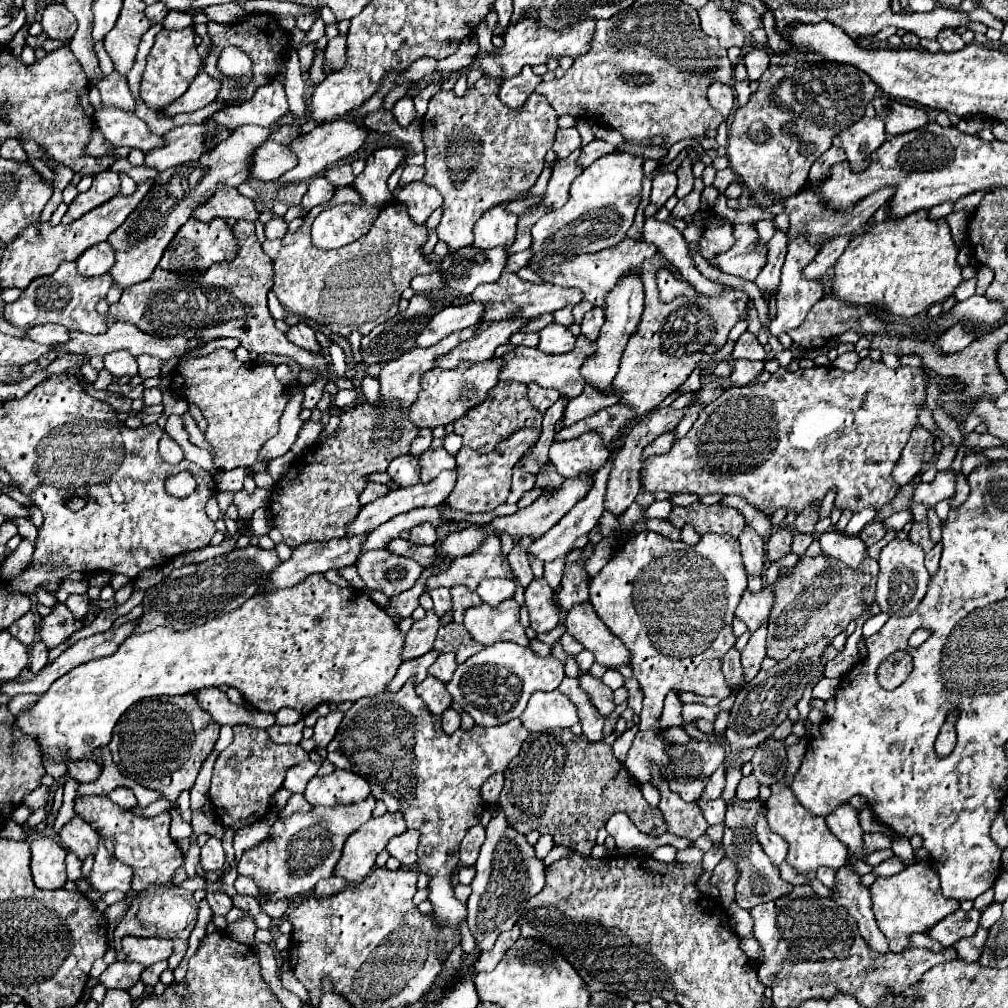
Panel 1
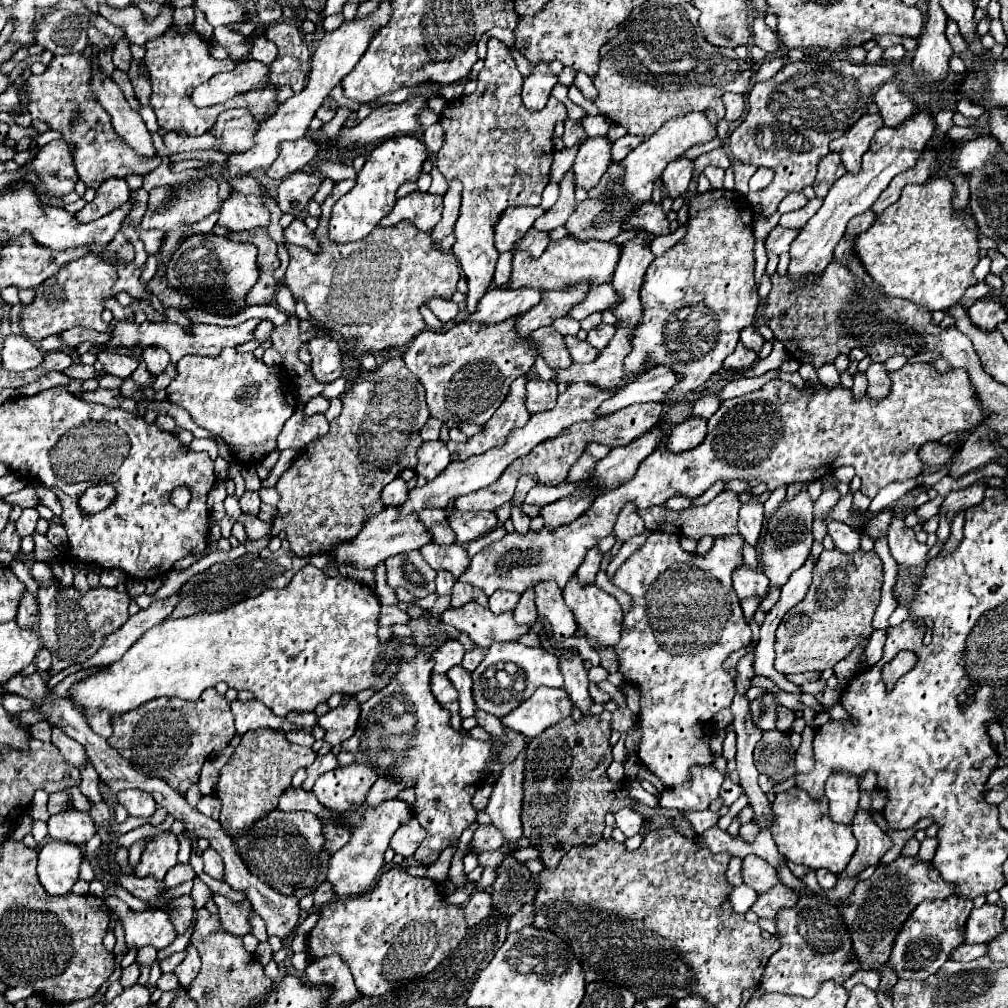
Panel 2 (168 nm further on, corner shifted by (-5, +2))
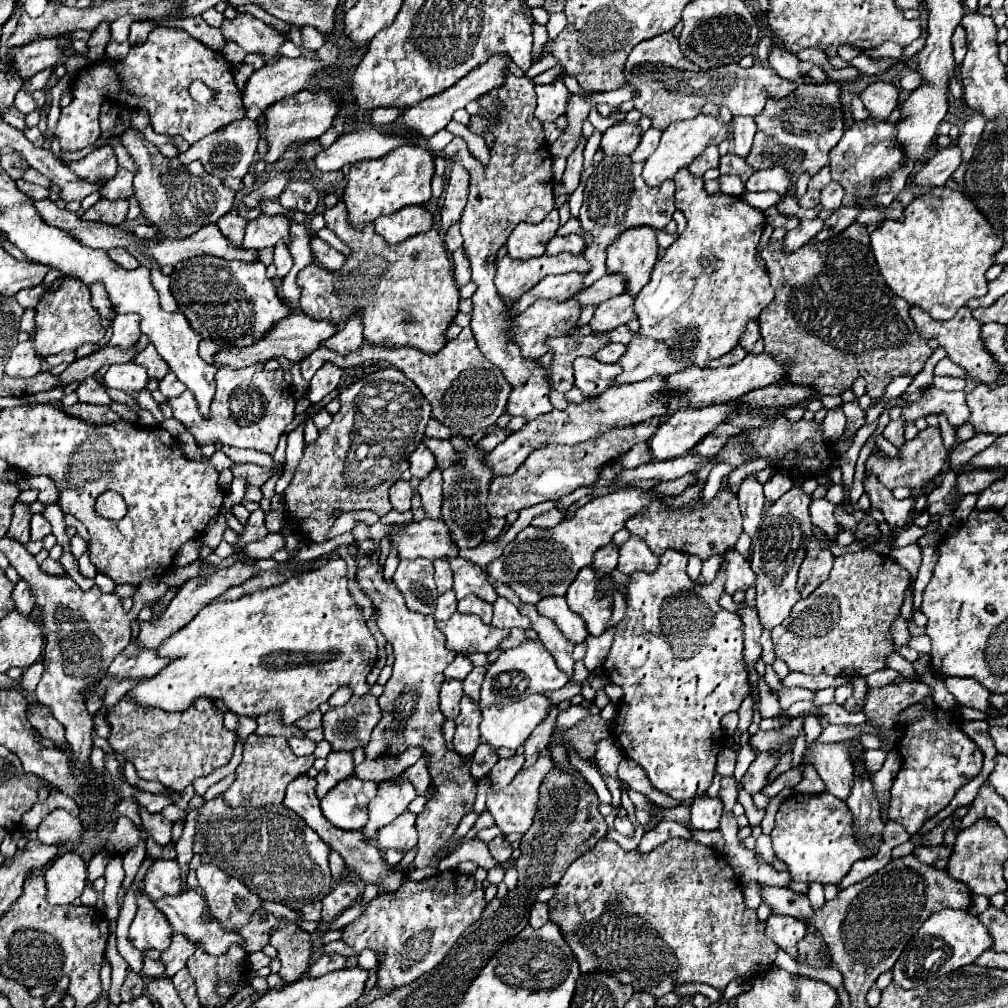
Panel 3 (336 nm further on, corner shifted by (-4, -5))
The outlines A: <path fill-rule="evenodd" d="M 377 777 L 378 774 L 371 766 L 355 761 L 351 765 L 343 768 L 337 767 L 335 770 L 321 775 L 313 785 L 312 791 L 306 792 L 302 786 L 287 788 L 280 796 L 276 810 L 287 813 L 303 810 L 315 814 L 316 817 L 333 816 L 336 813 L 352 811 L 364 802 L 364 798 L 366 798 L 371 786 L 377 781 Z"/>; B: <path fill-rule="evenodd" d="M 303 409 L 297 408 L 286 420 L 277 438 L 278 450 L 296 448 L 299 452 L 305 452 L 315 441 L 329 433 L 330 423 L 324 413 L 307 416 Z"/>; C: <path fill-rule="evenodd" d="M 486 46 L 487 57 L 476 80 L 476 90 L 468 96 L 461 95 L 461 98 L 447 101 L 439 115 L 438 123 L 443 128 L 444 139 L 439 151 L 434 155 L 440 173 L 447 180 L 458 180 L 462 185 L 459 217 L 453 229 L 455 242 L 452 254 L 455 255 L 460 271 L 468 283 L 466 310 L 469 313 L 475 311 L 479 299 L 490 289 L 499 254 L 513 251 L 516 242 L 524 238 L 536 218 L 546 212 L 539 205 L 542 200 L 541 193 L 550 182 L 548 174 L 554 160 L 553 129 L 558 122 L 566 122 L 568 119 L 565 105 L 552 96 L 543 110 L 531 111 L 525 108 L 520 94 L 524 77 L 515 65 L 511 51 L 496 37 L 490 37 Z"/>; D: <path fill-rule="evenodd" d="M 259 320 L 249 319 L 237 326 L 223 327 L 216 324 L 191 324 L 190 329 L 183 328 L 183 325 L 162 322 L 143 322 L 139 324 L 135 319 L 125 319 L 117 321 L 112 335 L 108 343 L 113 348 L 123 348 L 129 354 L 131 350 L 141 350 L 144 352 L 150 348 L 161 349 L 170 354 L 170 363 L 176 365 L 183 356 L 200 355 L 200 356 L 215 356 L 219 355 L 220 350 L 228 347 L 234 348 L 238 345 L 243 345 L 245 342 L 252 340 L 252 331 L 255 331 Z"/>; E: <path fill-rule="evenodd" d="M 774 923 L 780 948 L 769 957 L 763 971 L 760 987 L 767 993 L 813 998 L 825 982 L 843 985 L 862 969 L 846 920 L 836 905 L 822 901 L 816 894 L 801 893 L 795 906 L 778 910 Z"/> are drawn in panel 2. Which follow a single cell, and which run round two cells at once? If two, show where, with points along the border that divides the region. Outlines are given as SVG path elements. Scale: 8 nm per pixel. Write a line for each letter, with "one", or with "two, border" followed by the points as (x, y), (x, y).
A: two, border (312, 791), (312, 794), (333, 813)
B: one
C: two, border (539, 207), (510, 206), (498, 216), (493, 225), (493, 241), (500, 252)
D: one
E: one

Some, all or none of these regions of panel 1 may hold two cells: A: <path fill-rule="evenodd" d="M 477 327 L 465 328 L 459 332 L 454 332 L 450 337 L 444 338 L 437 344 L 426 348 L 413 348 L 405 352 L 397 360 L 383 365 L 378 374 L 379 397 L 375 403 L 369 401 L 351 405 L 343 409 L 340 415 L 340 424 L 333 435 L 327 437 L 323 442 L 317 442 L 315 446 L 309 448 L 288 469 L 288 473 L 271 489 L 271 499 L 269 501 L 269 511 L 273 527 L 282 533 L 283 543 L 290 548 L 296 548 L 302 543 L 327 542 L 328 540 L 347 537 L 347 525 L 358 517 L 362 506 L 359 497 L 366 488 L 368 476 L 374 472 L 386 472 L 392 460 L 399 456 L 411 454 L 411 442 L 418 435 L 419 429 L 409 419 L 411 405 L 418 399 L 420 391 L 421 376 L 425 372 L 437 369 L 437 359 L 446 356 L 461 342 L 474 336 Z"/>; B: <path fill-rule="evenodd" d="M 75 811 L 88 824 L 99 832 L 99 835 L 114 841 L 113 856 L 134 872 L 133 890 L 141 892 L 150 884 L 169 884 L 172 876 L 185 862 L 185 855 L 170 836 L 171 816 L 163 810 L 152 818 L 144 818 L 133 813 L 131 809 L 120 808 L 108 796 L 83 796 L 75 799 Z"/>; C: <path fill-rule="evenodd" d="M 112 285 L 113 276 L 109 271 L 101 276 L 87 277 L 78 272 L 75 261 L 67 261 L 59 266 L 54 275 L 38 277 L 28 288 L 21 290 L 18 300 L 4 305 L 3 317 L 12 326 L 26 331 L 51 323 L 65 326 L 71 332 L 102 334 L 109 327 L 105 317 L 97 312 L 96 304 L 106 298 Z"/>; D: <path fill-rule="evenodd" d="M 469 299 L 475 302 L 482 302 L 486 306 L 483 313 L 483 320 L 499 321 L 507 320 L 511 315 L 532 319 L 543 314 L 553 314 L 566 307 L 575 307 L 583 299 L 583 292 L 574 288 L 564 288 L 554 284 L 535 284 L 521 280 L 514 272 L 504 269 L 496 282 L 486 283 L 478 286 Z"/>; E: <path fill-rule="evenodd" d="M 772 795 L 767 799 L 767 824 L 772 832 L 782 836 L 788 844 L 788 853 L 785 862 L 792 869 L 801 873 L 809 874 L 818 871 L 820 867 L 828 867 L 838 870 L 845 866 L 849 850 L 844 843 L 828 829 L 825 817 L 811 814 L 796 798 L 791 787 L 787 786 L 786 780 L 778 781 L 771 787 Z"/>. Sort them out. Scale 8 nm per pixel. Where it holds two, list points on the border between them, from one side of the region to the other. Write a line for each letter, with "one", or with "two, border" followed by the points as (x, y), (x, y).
A: one
B: one
C: one
D: one
E: one

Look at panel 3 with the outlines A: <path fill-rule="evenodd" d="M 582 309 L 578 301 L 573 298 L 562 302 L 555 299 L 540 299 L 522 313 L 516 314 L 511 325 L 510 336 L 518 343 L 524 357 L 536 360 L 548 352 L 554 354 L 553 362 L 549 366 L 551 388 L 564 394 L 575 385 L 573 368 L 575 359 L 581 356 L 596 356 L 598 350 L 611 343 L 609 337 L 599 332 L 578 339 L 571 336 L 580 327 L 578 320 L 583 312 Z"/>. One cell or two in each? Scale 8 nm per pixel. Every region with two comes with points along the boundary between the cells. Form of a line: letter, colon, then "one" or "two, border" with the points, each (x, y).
A: two, border (570, 336), (551, 337), (546, 342), (550, 351)

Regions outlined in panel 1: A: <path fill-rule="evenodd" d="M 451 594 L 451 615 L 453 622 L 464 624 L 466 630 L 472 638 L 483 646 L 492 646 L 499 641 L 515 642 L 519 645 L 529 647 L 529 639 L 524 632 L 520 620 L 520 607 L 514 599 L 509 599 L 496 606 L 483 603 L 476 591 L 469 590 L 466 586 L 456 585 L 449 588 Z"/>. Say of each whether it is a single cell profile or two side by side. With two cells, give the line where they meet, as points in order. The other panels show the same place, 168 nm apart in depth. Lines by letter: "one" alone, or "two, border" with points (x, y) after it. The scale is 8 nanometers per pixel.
A: two, border (482, 603), (472, 605), (463, 612), (463, 623)

